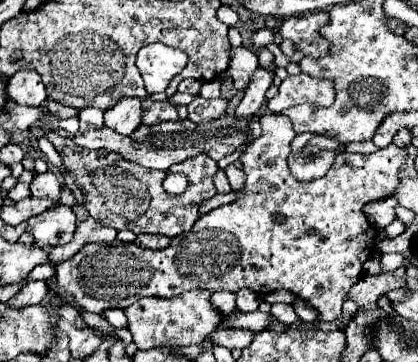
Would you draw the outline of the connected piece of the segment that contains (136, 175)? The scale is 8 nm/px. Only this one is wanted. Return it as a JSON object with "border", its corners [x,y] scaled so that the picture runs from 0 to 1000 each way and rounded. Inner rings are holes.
{"border":[[[112,367],[112,384],[146,428],[156,467],[175,483],[179,506],[203,539],[203,577],[232,610],[280,638],[309,633],[318,644],[361,644],[361,649],[400,649],[419,655],[452,638],[476,599],[481,555],[514,539],[510,483],[519,472],[519,450],[495,428],[471,428],[443,450],[414,456],[404,472],[366,472],[347,467],[328,450],[299,445],[289,428],[246,412],[194,412],[170,384],[146,378],[136,367]],[[400,478],[433,478],[447,489],[447,528],[433,539],[404,539],[390,522],[390,494]]]}

